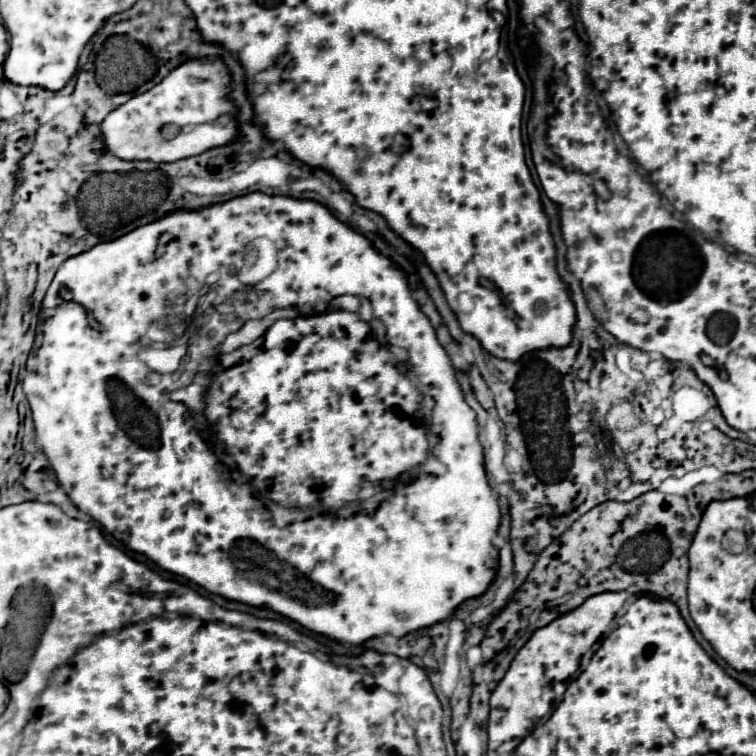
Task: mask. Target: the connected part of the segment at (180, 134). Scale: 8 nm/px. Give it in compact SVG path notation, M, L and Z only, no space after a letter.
M204 58L204 60L188 60L176 70L172 70L160 84L156 84L152 90L130 98L126 104L110 112L102 124L100 124L100 142L102 142L102 152L110 152L116 158L124 162L138 162L138 160L148 160L148 162L176 162L182 158L190 158L196 154L202 154L210 148L230 144L236 140L238 130L236 130L236 106L228 98L230 92L230 76L226 66L220 60Z

